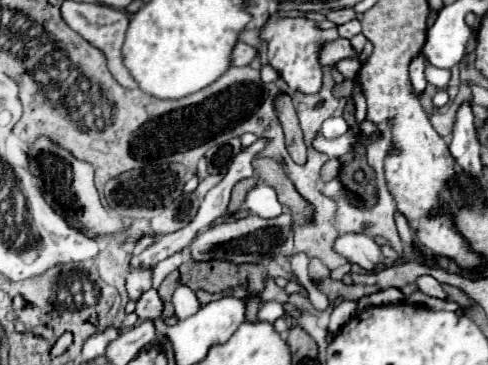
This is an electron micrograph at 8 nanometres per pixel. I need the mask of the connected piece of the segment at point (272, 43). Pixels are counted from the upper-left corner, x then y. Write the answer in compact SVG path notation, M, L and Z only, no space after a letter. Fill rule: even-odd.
M269 18L269 22L261 30L261 38L267 42L269 64L279 72L279 76L297 92L313 94L321 88L321 64L317 60L319 48L325 42L339 38L337 27L319 30L313 20L307 18ZM329 38L329 40L327 40Z

